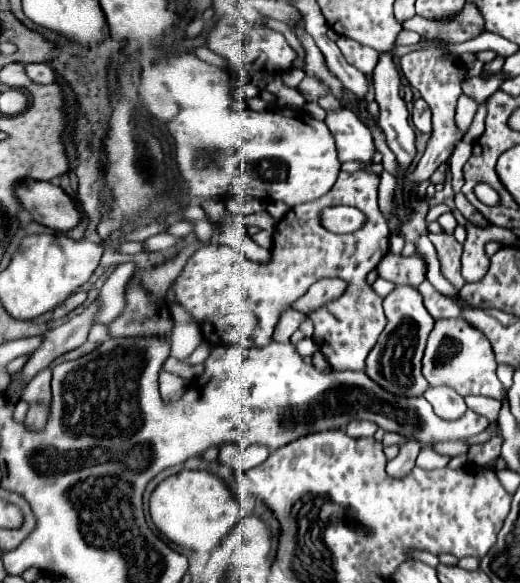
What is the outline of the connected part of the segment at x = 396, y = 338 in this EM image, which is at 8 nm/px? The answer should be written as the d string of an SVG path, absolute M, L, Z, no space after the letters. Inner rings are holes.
M411 285L395 287L393 293L385 297L383 309L387 315L387 325L383 333L379 335L377 345L371 349L367 357L365 373L373 381L377 381L383 389L395 395L421 397L425 389L429 387L425 377L421 375L421 359L423 359L425 343L434 327L435 320L427 313L421 293L417 289L411 289Z

